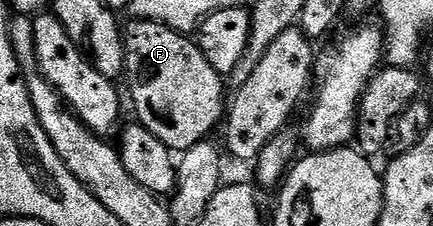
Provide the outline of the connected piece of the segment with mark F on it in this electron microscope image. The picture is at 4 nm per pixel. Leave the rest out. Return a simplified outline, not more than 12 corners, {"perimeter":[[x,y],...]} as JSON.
{"perimeter":[[157,21],[123,30],[139,124],[174,153],[226,115],[223,76]]}

